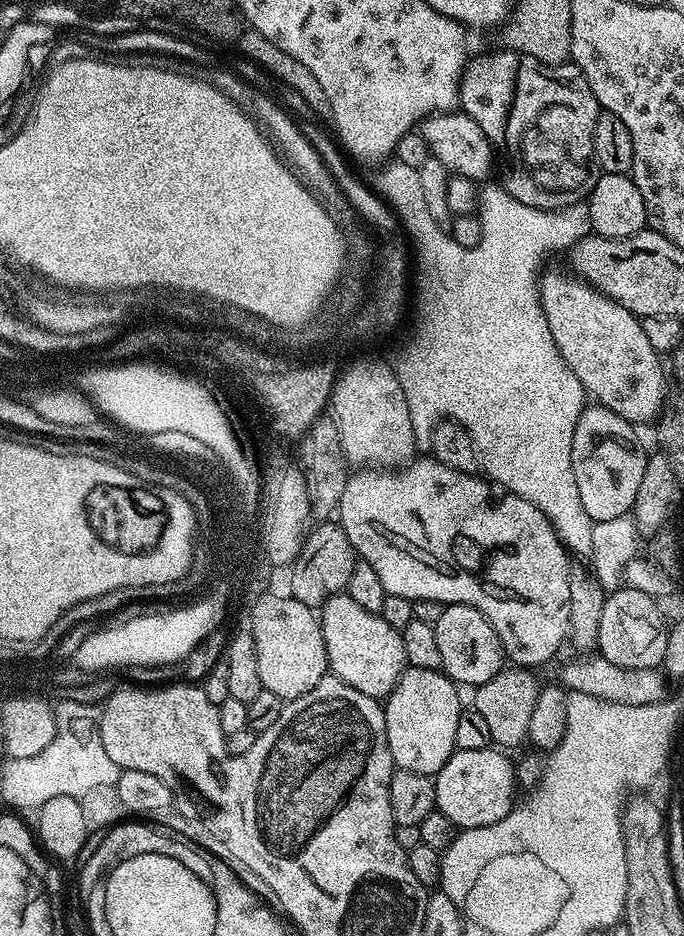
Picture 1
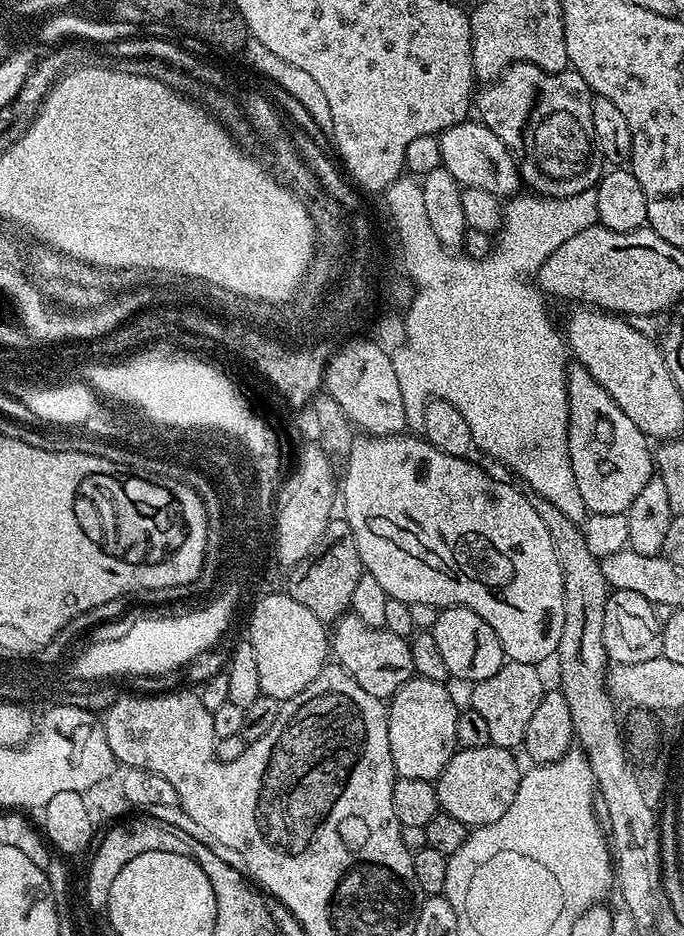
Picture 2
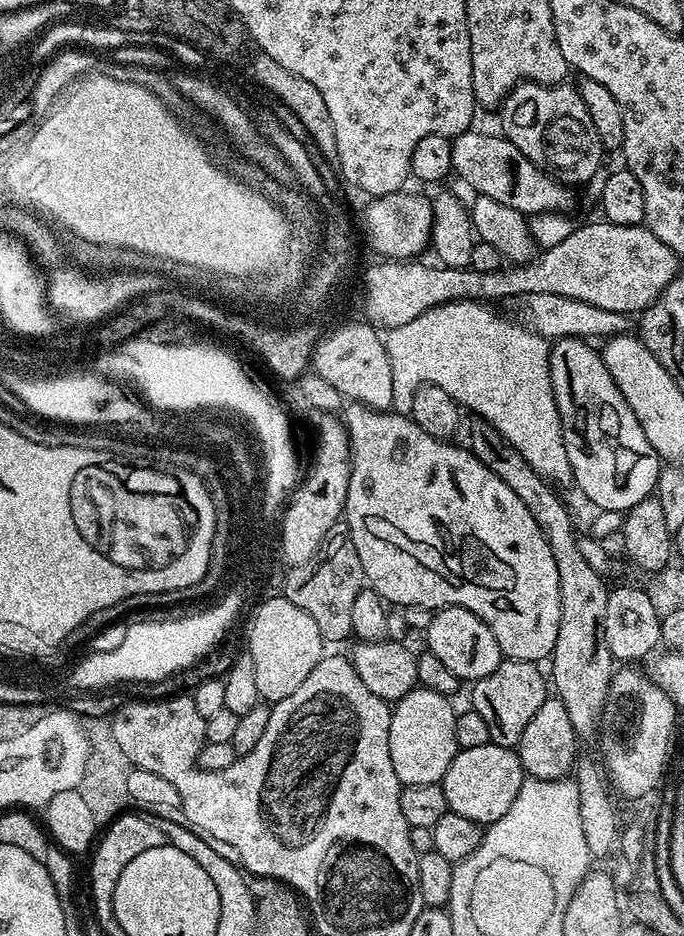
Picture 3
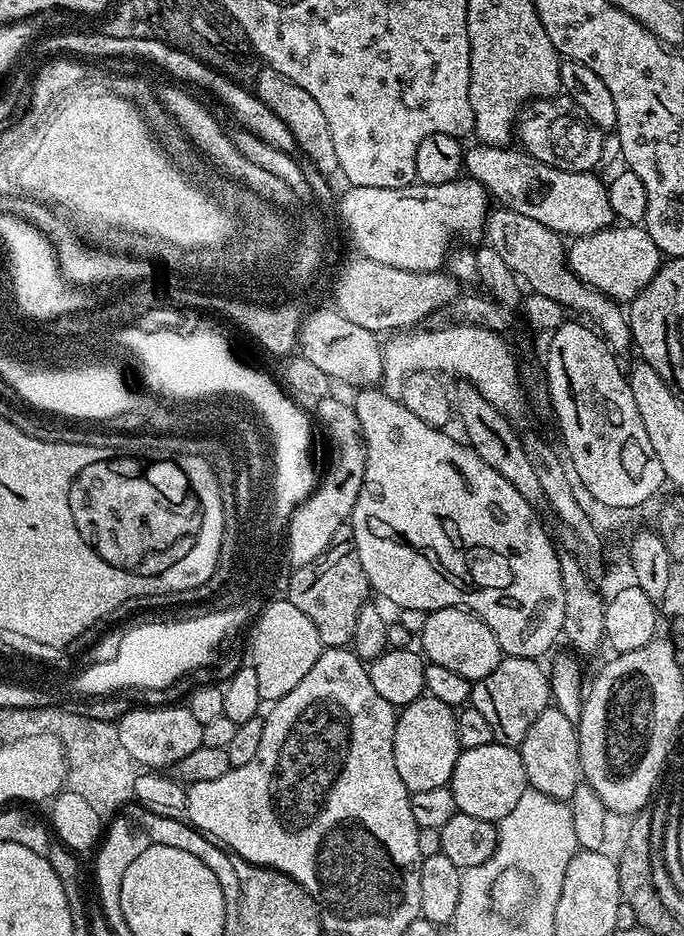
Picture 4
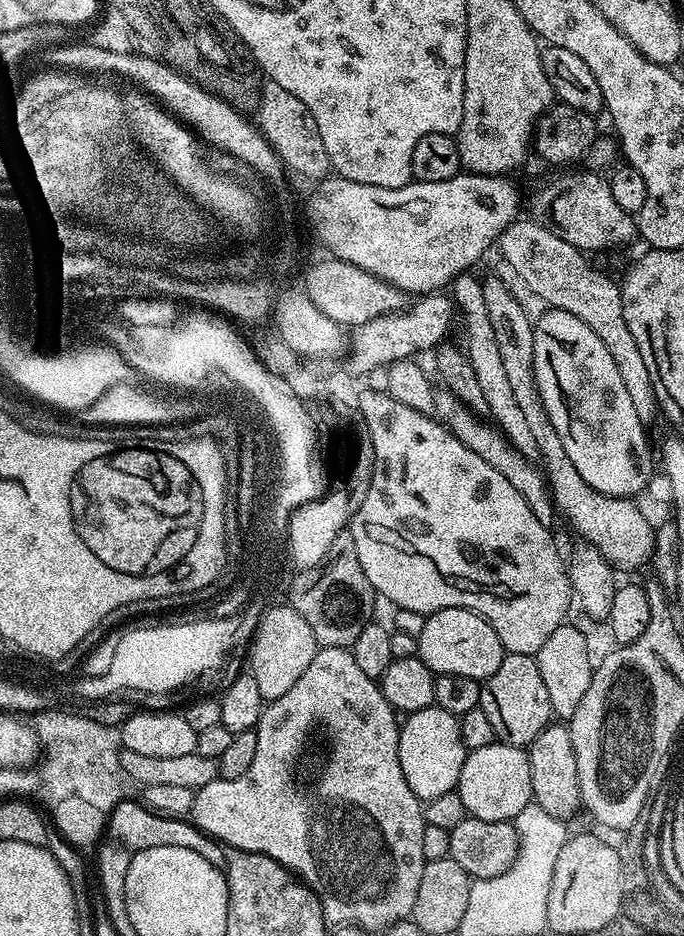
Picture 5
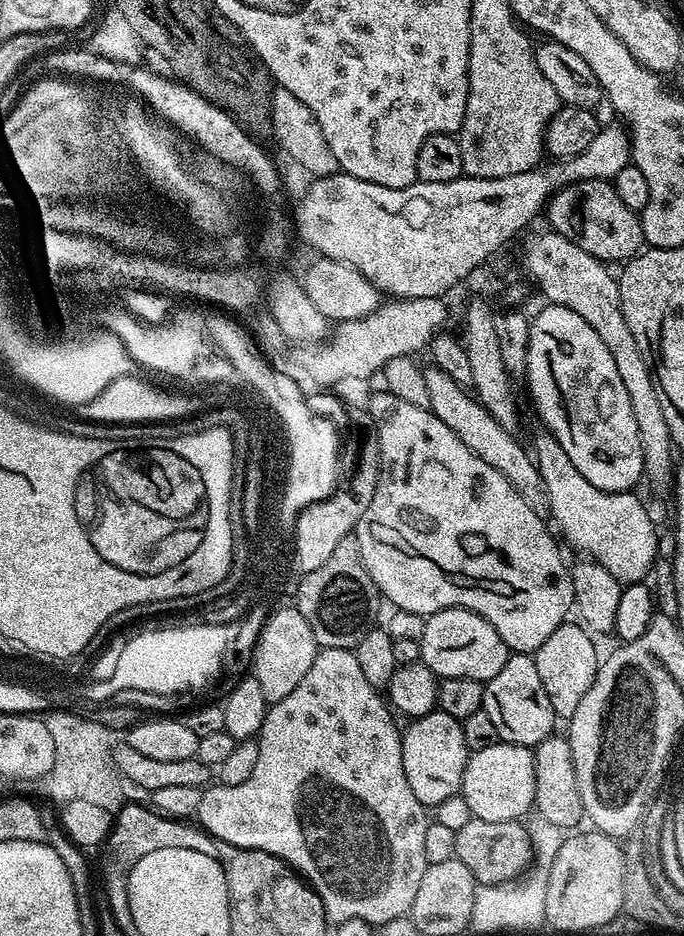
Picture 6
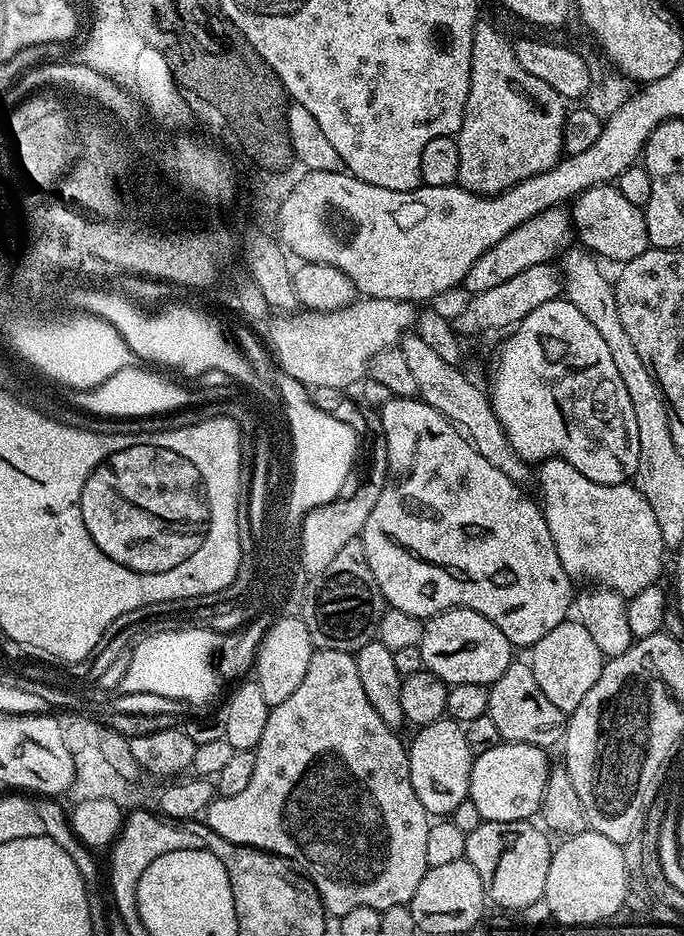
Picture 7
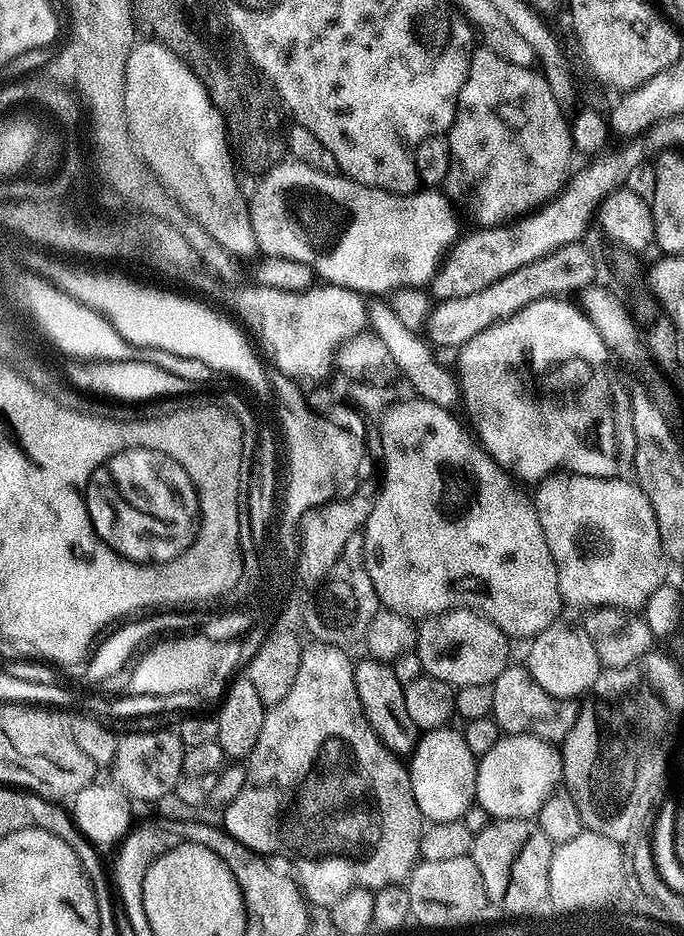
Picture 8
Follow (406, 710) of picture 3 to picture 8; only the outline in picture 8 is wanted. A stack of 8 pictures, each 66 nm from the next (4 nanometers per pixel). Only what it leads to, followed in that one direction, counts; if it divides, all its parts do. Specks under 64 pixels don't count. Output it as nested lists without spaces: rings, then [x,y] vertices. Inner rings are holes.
[[[445,726],[424,732],[416,742],[416,749],[410,754],[408,773],[410,786],[414,790],[414,802],[418,802],[418,810],[423,814],[425,821],[457,820],[463,817],[464,812],[471,808],[476,798],[476,770],[478,757],[470,754],[470,746],[466,746],[466,738],[459,727]]]

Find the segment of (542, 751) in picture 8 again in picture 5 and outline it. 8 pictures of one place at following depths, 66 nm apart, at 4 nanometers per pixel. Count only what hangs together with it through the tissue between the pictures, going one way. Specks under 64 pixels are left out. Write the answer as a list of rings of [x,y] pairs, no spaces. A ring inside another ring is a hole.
[[[499,742],[471,749],[464,757],[458,791],[467,815],[480,820],[515,821],[516,815],[532,800],[527,751]]]

